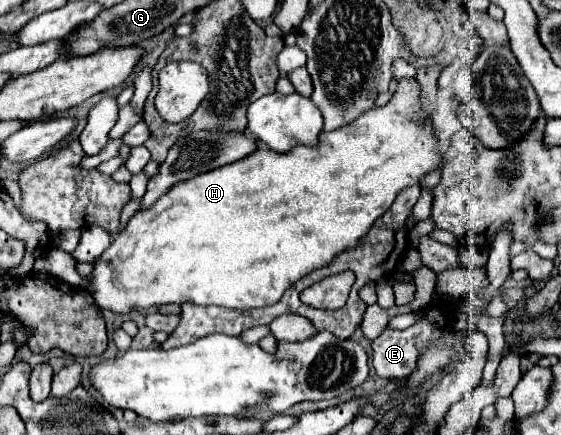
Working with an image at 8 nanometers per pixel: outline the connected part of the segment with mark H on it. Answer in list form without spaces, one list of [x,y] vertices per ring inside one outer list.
[[[402,80],[386,106],[364,112],[360,120],[336,132],[322,132],[318,148],[300,146],[286,154],[260,148],[236,164],[178,182],[148,210],[138,210],[104,250],[104,256],[96,258],[86,288],[94,298],[94,306],[128,314],[136,308],[148,310],[172,302],[224,306],[232,310],[276,304],[296,280],[324,266],[336,252],[352,248],[392,206],[392,200],[402,188],[420,182],[436,166],[442,168],[444,162],[436,128],[414,122],[414,116],[432,120],[420,112],[420,86],[416,80]]]

